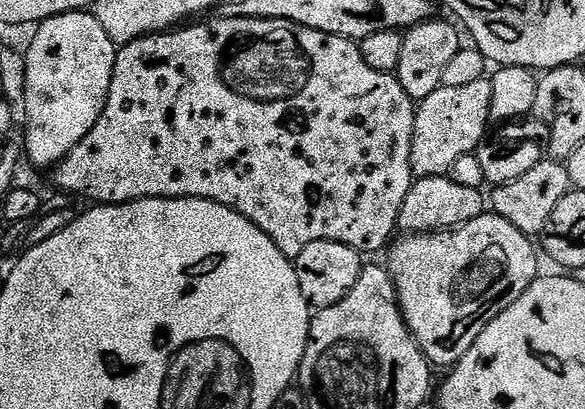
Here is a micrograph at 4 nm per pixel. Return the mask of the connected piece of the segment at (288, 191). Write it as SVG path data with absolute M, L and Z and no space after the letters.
M212 18L209 24L200 24L204 22L196 22L191 26L181 27L179 30L169 30L163 34L153 34L144 36L140 40L135 40L129 44L123 45L117 51L116 61L114 62L114 78L110 82L110 94L106 106L102 110L102 114L98 118L98 122L94 126L94 130L90 130L90 134L86 134L86 138L82 138L82 142L78 142L78 146L74 146L74 150L70 150L63 162L56 165L54 175L56 175L56 188L61 193L71 194L73 197L85 196L86 199L92 200L97 205L102 204L129 204L131 200L149 200L150 198L162 198L163 200L177 200L183 196L196 196L199 200L213 200L227 208L233 208L238 214L245 216L250 222L254 222L254 226L258 226L267 236L272 239L278 246L278 250L282 250L282 254L289 258L294 258L298 254L302 254L302 250L306 250L306 246L310 246L310 242L322 242L323 240L333 240L339 244L345 244L356 249L361 254L367 252L376 252L379 248L387 249L390 241L393 239L392 231L397 231L400 222L400 211L402 210L402 202L406 202L406 194L410 194L414 177L412 175L412 139L414 138L414 122L416 121L417 105L408 97L406 90L402 90L400 81L396 79L391 72L383 72L382 70L374 70L374 66L369 66L366 63L366 58L362 58L360 53L359 43L355 40L347 40L341 36L334 34L322 34L318 30L310 30L306 26L298 26L289 20L263 20L262 18Z

